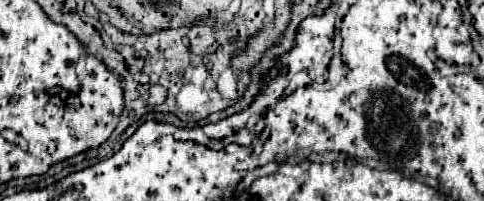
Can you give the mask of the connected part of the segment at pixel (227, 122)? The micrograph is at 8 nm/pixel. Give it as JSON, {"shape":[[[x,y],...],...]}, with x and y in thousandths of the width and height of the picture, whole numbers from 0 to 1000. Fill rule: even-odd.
{"shape":[[[494,562],[446,612],[428,617],[417,632],[417,647],[436,697],[452,701],[469,672],[481,672],[490,632],[506,632],[506,622],[510,622],[510,562]]]}

